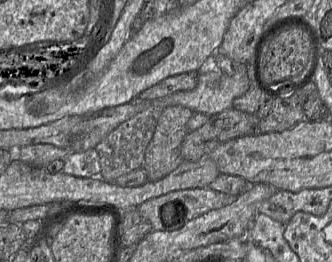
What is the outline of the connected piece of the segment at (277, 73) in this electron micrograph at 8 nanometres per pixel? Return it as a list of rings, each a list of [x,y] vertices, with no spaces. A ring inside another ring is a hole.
[[[300,26],[282,27],[269,35],[262,45],[258,73],[264,83],[278,85],[287,81],[303,82],[310,76],[312,67],[312,41],[308,33]]]

